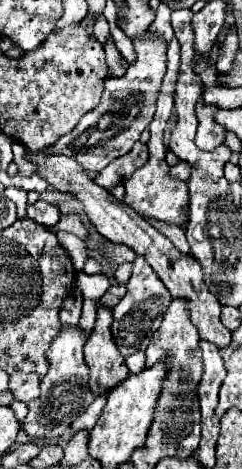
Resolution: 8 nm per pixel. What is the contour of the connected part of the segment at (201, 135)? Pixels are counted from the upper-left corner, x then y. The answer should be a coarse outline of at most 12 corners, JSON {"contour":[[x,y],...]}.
{"contour":[[196,103],[196,147],[214,151],[226,127],[216,123],[218,107]]}

